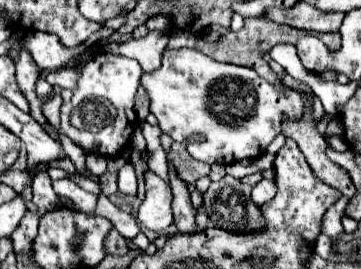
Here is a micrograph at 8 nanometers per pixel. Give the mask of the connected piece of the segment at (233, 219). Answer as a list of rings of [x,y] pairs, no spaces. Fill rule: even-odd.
[[[253,173],[243,179],[225,175],[221,181],[211,183],[203,195],[203,205],[209,219],[227,231],[247,233],[247,229],[259,229],[259,225],[263,225],[259,207],[249,195],[251,187],[261,179],[261,173]]]

